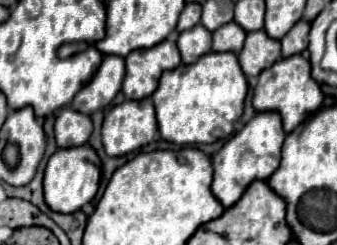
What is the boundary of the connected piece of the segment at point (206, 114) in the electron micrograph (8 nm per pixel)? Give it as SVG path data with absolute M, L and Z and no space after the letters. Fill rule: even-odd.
M211 51L193 65L179 65L163 73L151 101L157 111L157 125L163 139L177 145L195 145L229 137L235 121L243 113L245 95L247 77L241 73L237 55Z

